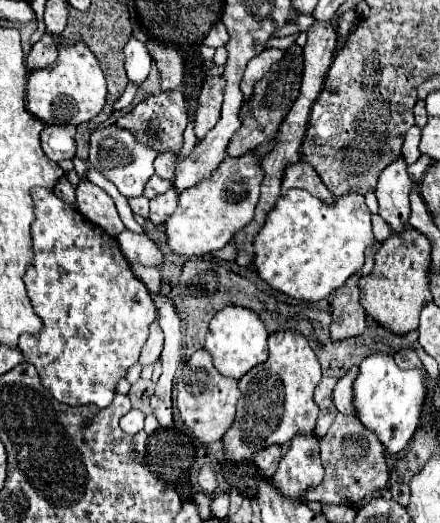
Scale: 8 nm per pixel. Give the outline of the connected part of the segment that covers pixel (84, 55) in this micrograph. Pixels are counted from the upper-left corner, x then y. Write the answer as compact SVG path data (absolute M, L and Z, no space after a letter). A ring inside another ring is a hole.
M84 43L58 47L58 51L60 53L54 69L30 73L26 85L26 107L34 117L46 123L50 121L50 125L56 123L80 125L102 111L106 101L106 79L94 53L88 47L84 47Z

